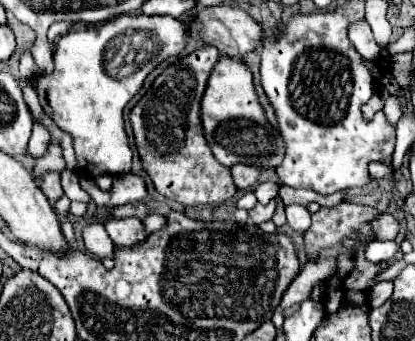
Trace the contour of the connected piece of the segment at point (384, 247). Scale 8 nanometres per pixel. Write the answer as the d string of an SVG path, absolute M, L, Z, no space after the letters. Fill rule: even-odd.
M373 241L365 249L365 257L373 263L383 263L393 259L397 251L399 251L399 245L395 241Z

